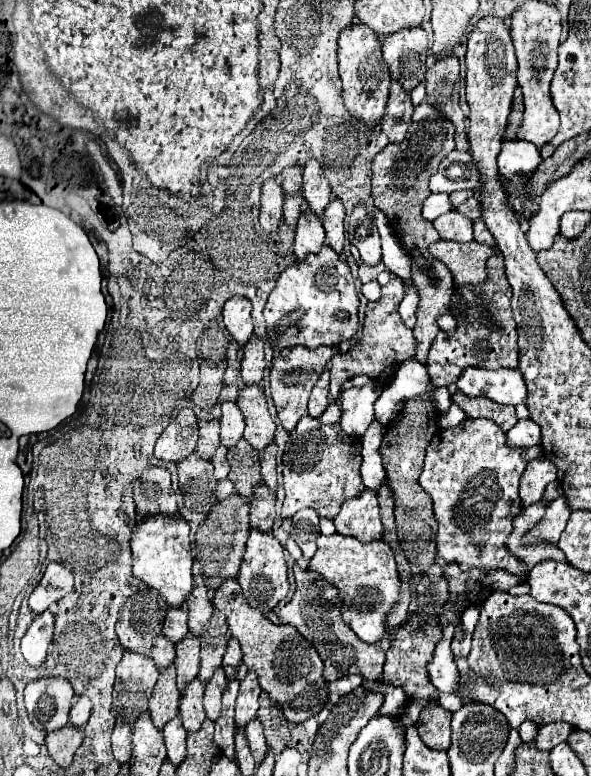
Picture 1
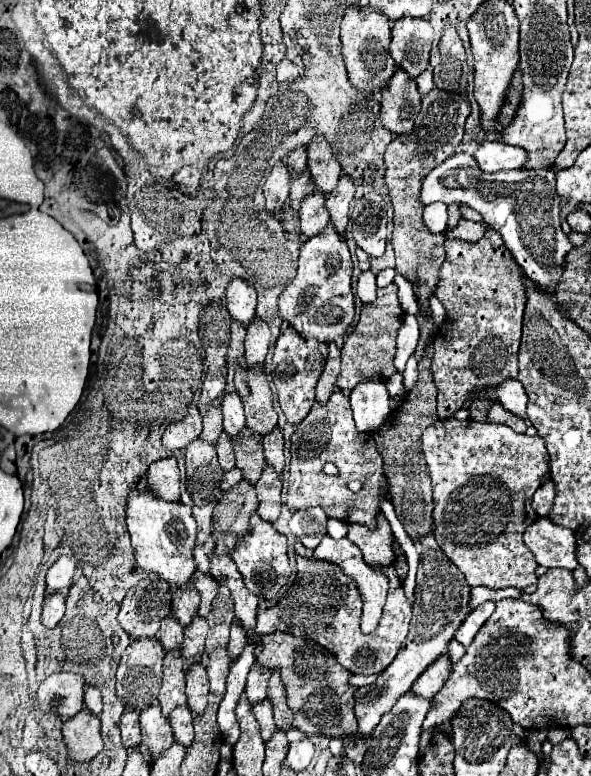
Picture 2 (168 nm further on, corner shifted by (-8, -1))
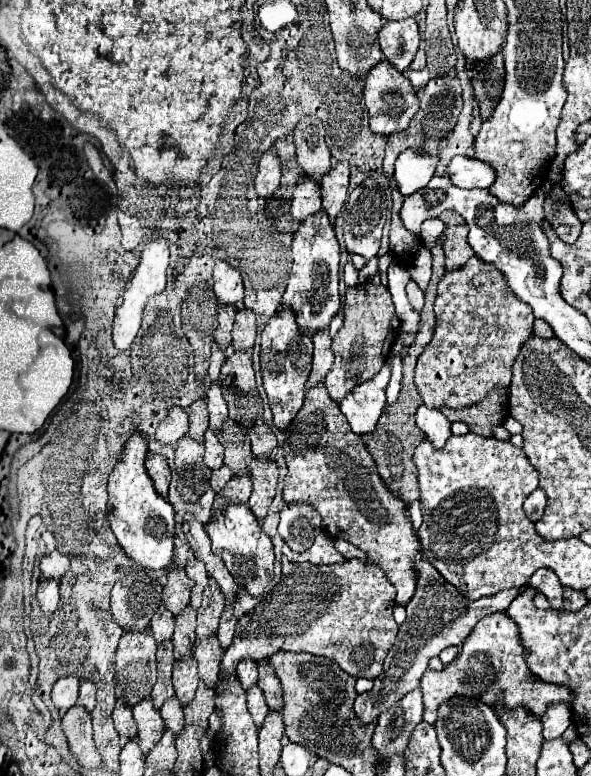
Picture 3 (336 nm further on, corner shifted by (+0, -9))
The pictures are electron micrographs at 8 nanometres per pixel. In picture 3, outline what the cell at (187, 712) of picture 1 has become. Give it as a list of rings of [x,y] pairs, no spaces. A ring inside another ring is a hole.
[[[189,656],[189,658],[183,658],[183,660],[175,662],[175,668],[173,668],[173,688],[175,688],[175,696],[179,698],[181,706],[193,702],[197,684],[199,684],[197,660],[193,660],[193,656]]]

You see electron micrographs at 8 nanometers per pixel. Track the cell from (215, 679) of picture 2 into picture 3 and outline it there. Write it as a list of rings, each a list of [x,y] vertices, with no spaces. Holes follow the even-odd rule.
[[[209,638],[209,640],[197,642],[193,656],[199,662],[199,678],[209,688],[215,688],[215,684],[219,682],[219,664],[221,664],[221,656],[223,656],[223,648],[219,646],[219,640]]]

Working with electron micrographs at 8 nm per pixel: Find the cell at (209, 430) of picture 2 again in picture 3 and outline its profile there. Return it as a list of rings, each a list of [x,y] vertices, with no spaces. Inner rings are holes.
[[[205,400],[193,402],[187,408],[187,414],[189,414],[189,422],[191,422],[191,428],[189,428],[189,434],[187,436],[193,438],[193,440],[197,440],[197,442],[203,442],[205,430],[209,428],[209,414],[207,414]]]

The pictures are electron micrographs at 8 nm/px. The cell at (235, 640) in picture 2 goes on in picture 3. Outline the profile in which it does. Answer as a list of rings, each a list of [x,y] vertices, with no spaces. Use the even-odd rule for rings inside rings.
[[[227,604],[223,614],[221,614],[221,622],[219,622],[219,630],[217,630],[217,638],[221,648],[229,648],[229,644],[233,642],[233,632],[237,626],[237,618],[233,614],[233,604]]]

